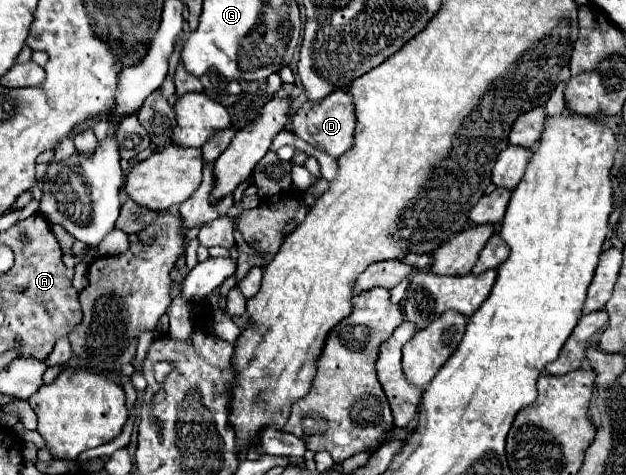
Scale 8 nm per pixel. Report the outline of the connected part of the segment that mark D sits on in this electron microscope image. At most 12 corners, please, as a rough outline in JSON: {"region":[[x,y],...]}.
{"region":[[347,89],[293,115],[293,133],[333,159],[353,145]]}

